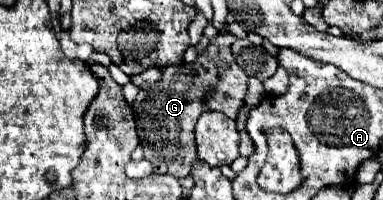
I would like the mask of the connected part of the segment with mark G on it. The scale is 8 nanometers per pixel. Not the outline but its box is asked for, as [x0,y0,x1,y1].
[132,26,248,178]

